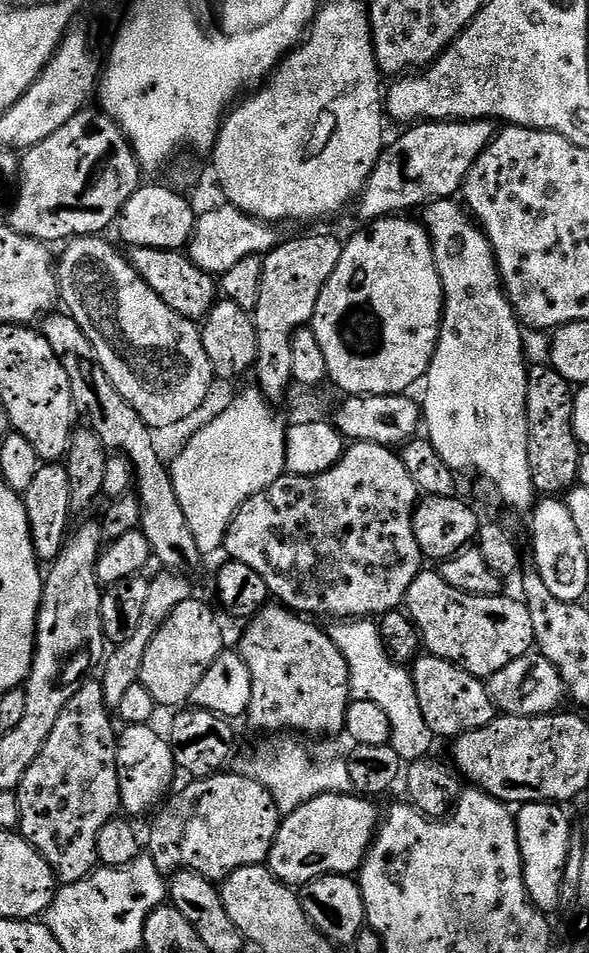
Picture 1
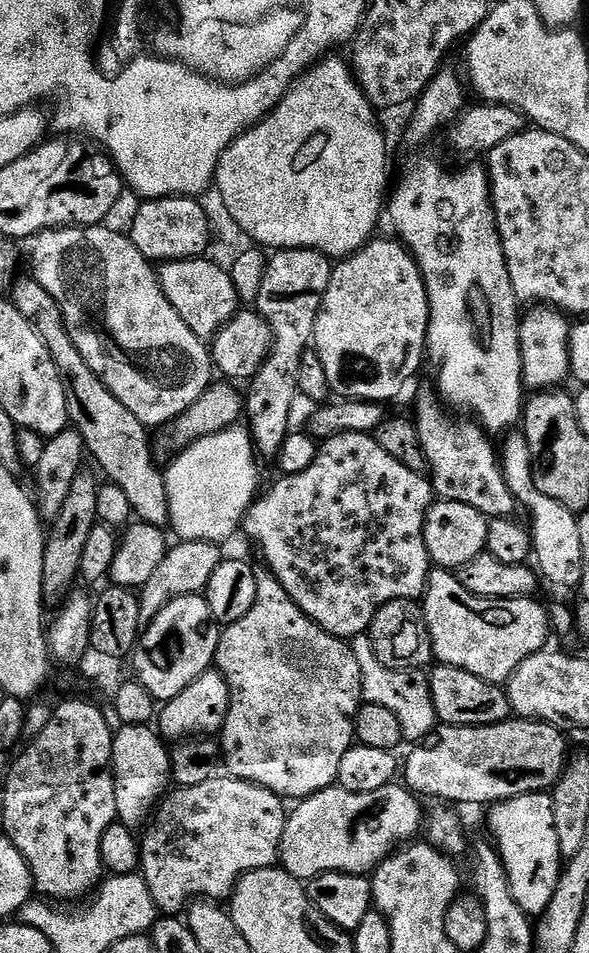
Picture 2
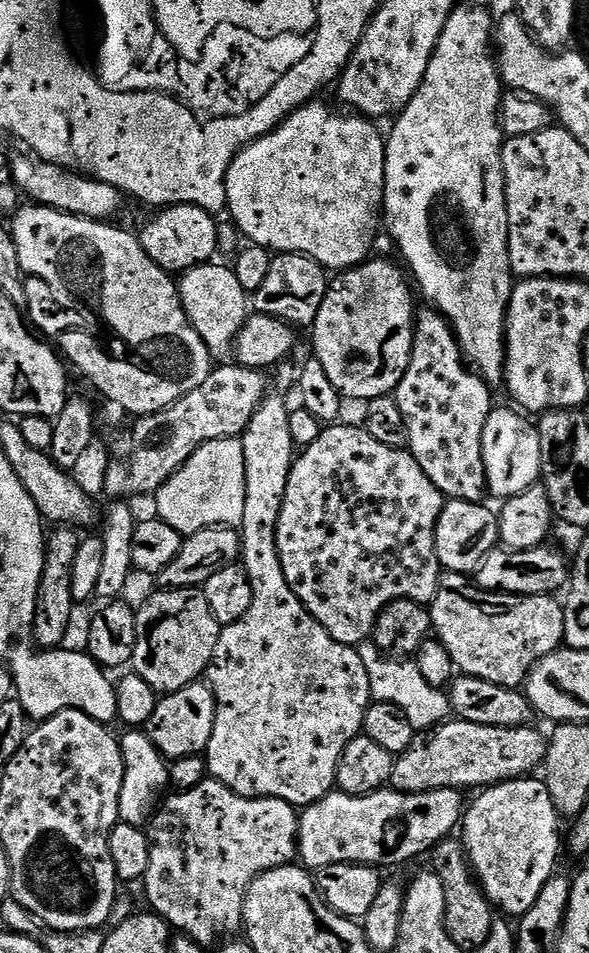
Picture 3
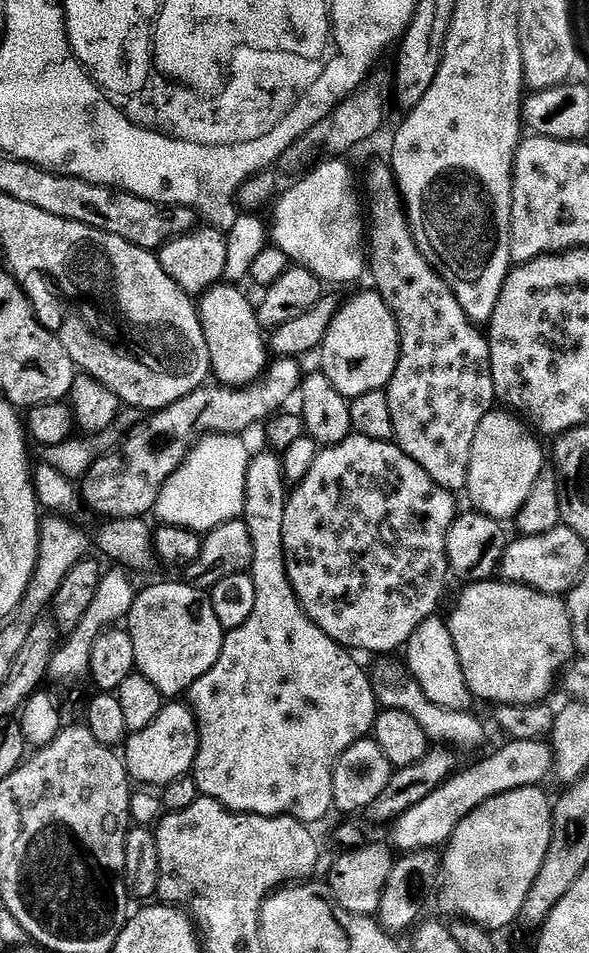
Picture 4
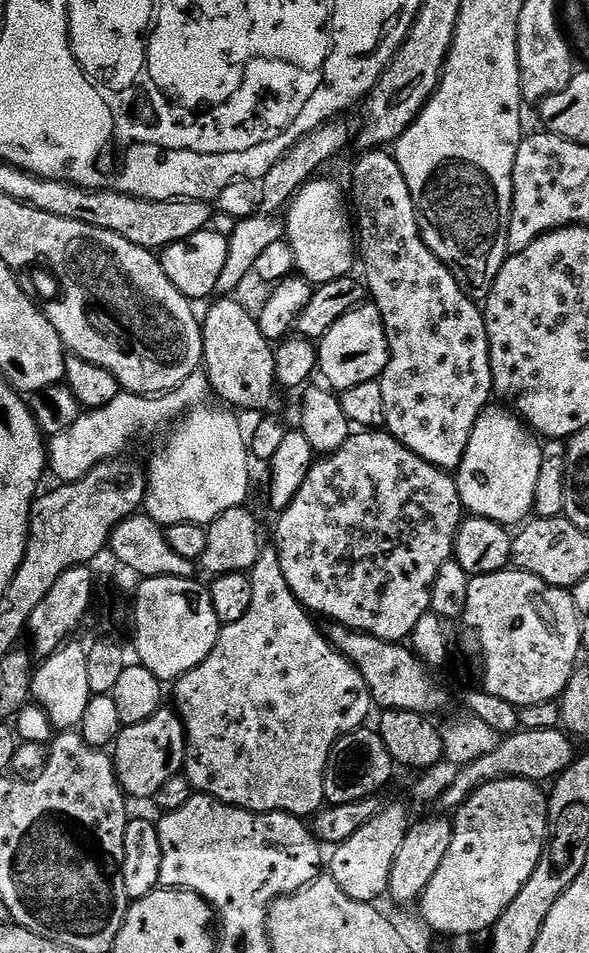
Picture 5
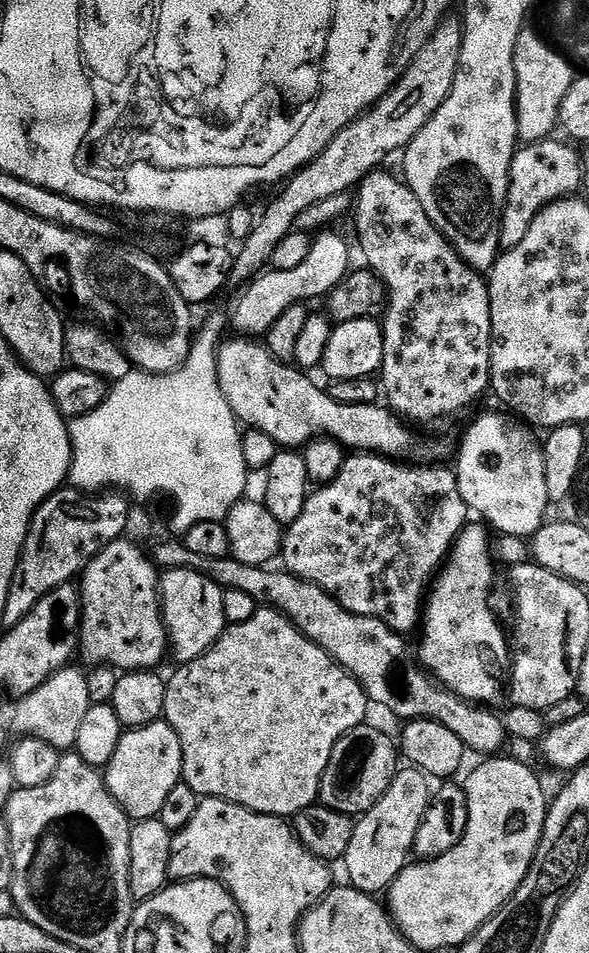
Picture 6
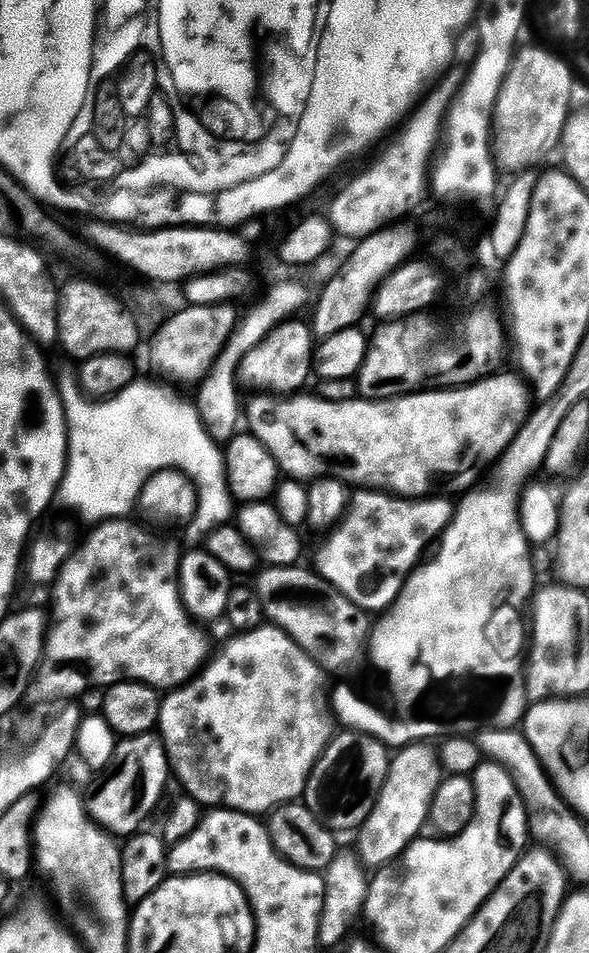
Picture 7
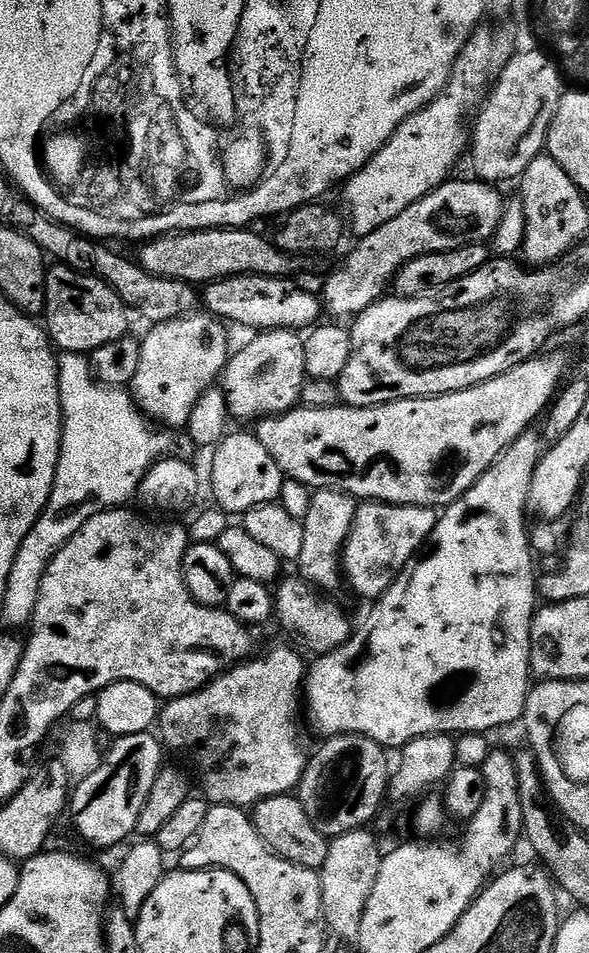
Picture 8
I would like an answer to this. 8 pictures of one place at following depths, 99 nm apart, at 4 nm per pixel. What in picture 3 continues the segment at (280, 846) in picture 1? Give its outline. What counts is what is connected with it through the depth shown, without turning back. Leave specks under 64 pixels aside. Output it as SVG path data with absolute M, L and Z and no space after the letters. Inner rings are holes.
M383 788L366 796L350 796L345 792L333 790L323 799L308 805L299 815L297 843L301 863L310 870L344 863L371 864L379 868L402 864L424 851L427 853L454 832L453 828L461 823L464 812L462 796L463 793L455 788L413 793Z

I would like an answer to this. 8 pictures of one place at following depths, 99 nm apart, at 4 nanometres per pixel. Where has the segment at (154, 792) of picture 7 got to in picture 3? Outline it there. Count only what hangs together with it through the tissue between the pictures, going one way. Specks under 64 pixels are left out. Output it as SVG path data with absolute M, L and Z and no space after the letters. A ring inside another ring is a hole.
M207 683L188 684L182 690L167 693L157 699L154 714L150 714L146 733L161 755L169 761L180 760L183 756L203 753L210 742L216 717L216 699Z

